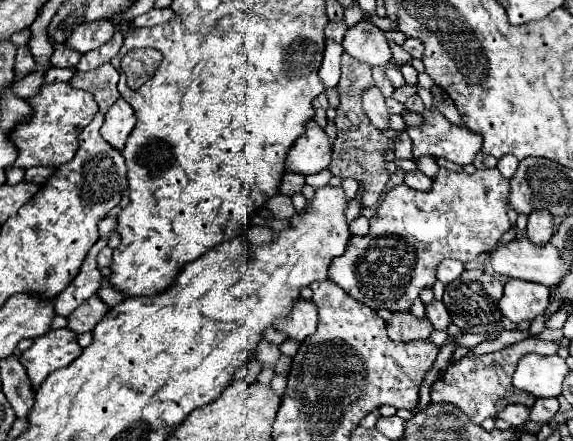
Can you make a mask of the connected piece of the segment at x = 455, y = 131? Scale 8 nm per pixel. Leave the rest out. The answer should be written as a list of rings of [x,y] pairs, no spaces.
[[[424,111],[426,119],[420,127],[410,127],[408,135],[414,143],[412,155],[444,157],[458,165],[468,165],[482,149],[482,137],[466,127],[452,125],[442,113]]]

